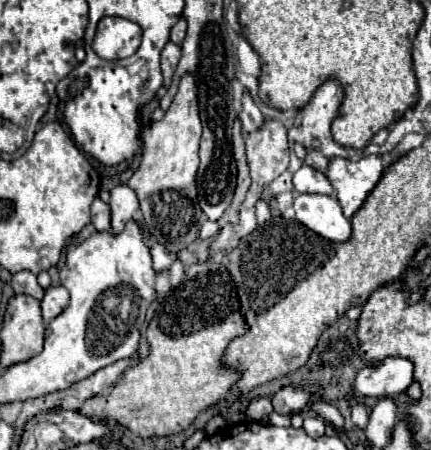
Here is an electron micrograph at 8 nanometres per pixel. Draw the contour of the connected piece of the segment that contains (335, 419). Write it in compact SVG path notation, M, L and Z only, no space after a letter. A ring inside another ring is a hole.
M314 401L314 403L310 403L310 409L312 409L316 415L320 415L322 419L328 419L330 423L334 423L338 429L344 427L344 417L340 415L340 411L338 411L334 405L322 403L322 401Z

